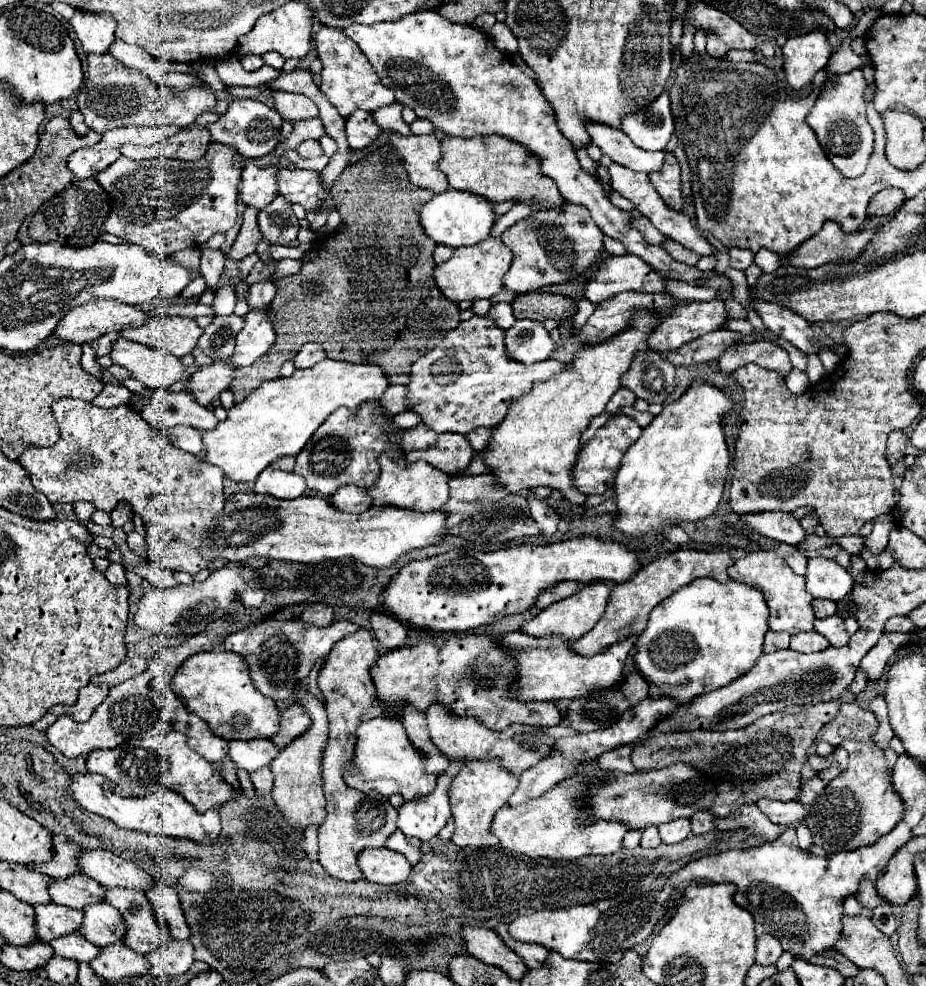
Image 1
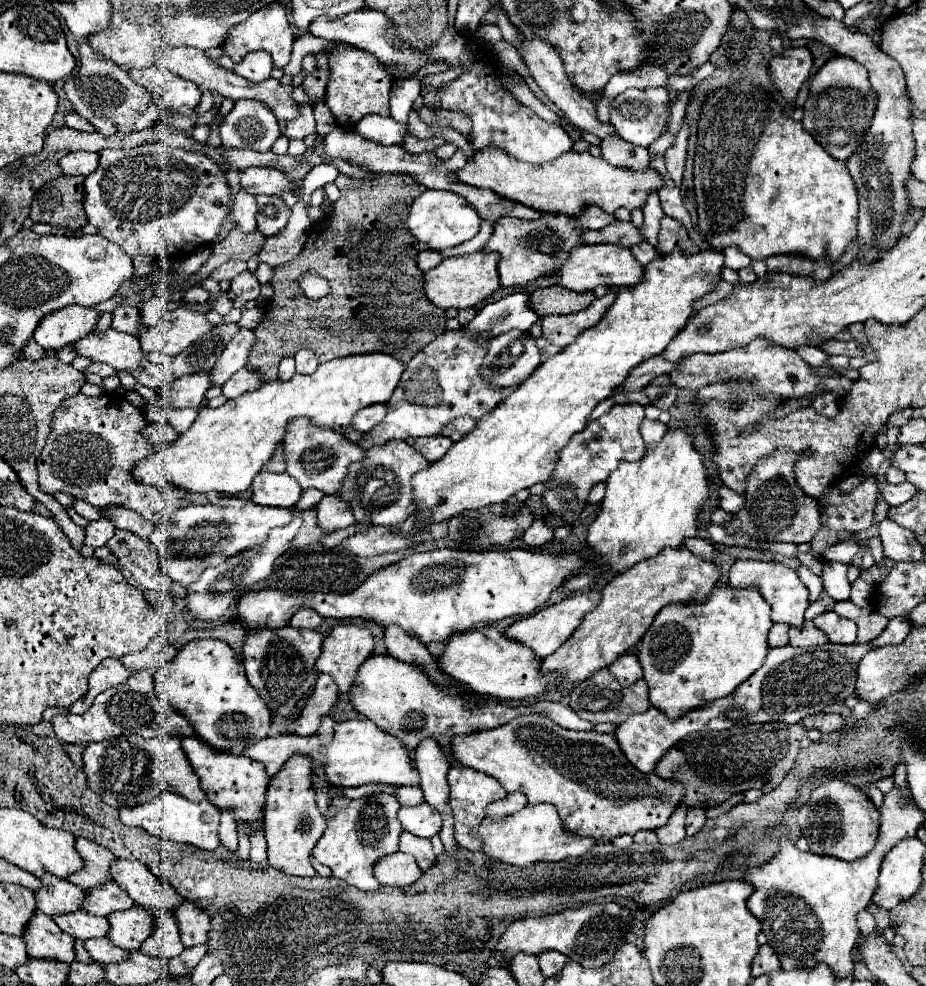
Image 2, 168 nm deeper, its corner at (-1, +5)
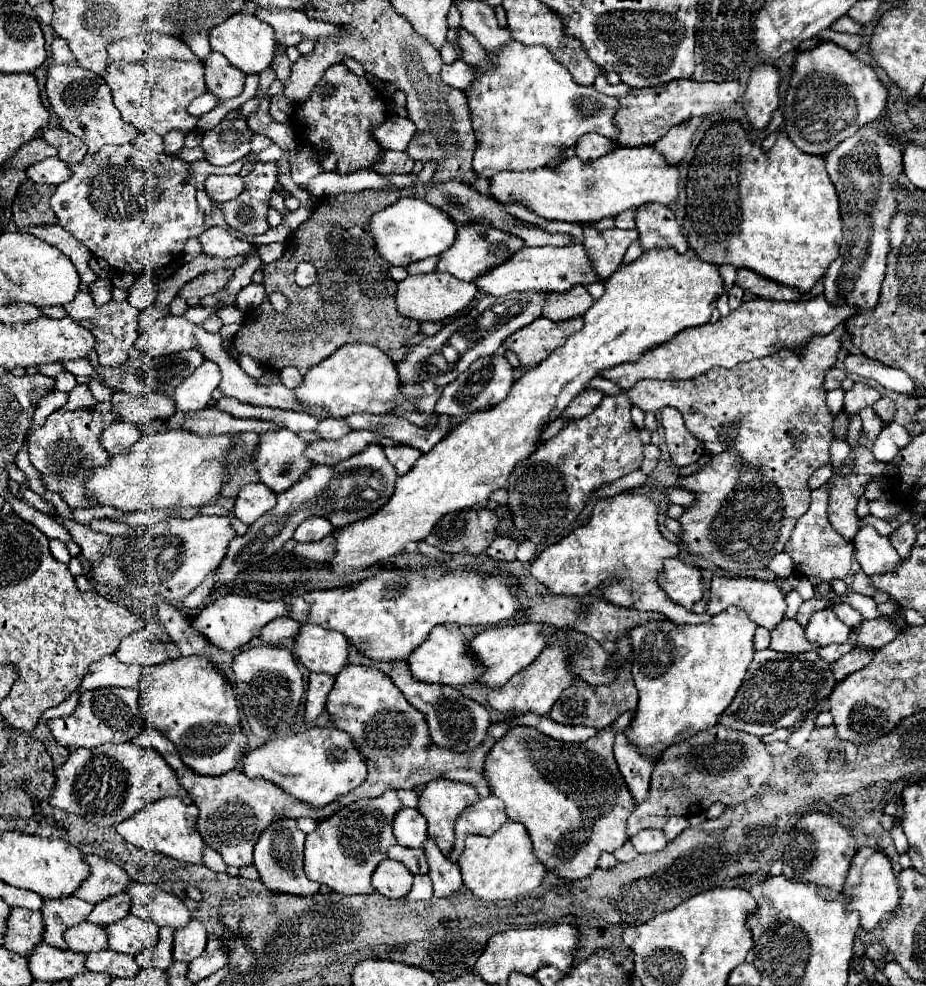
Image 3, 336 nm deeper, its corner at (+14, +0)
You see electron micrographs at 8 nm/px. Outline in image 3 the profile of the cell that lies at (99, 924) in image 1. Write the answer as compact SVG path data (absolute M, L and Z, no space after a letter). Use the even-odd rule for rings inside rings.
M128 915L106 927L108 947L118 953L138 955L140 949L150 949L158 939L158 925L154 921L144 921L140 917Z

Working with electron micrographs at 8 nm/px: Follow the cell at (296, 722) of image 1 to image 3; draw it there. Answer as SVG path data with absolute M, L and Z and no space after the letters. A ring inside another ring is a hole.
M310 673L308 691L306 691L306 705L304 705L304 723L316 721L318 715L324 711L332 685L334 685L332 677L320 675L320 673Z

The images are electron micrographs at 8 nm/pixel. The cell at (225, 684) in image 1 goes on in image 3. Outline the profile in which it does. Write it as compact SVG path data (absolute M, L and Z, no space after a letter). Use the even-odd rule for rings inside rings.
M178 657L144 669L138 693L140 713L148 725L164 733L178 747L182 761L192 771L216 775L236 769L246 753L246 735L238 717L238 701L228 679L208 657Z

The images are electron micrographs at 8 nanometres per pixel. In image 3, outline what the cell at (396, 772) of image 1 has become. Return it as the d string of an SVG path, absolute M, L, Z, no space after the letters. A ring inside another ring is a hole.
M312 727L290 737L268 739L264 745L244 755L242 769L248 777L264 777L314 809L356 789L368 775L366 761L354 747L352 737L334 727Z

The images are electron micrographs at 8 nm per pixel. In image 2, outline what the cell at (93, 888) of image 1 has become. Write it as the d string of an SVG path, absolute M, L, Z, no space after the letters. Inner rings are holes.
M113 880L107 882L101 888L89 890L89 896L83 904L83 908L93 914L93 916L109 916L111 912L119 912L119 910L129 910L133 908L135 902L127 896L125 890L119 888L119 884L115 884Z

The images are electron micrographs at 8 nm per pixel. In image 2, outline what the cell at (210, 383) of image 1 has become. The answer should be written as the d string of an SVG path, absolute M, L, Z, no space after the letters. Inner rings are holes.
M189 374L175 380L171 392L157 390L157 398L159 398L159 404L165 408L175 408L175 410L195 408L197 410L203 404L207 388L209 388L207 374Z

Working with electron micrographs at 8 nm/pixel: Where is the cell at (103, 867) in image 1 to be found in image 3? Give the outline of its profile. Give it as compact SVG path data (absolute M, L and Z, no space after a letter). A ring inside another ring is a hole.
M132 881L128 883L126 893L132 899L130 913L142 919L152 919L158 927L168 925L172 929L178 929L184 927L184 923L188 923L192 917L182 899L166 893L158 885L144 885Z

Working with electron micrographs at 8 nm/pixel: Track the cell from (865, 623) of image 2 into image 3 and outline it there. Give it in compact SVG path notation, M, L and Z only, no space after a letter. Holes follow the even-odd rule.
M860 625L852 627L850 639L848 639L846 643L842 643L842 645L828 645L828 647L822 647L822 649L818 649L820 657L824 657L826 661L836 661L836 659L840 659L842 655L846 655L848 651L852 651L852 649L854 649L854 645L856 645L856 637L858 637L858 627L860 627Z

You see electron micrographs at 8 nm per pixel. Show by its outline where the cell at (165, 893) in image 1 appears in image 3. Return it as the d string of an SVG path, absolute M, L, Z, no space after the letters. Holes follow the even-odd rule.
M190 919L188 925L174 931L174 961L190 963L204 951L208 937L204 925L198 919Z

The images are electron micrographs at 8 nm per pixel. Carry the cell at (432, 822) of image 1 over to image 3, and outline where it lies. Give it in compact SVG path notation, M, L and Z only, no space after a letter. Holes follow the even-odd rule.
M400 809L392 819L396 843L402 847L422 847L426 839L424 815L416 809Z

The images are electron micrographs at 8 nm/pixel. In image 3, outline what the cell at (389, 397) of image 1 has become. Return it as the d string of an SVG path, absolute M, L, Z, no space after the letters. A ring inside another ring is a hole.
M324 419L324 421L320 421L316 431L322 435L322 439L340 439L340 437L348 435L352 429L346 423L346 419Z

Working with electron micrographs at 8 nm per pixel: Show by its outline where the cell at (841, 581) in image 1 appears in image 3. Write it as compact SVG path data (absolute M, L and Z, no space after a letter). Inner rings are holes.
M836 603L836 605L832 605L832 611L836 613L836 617L840 619L840 621L844 621L846 625L858 625L858 623L862 623L864 619L862 619L862 615L858 613L858 611L854 611L850 605L846 605L846 603Z

